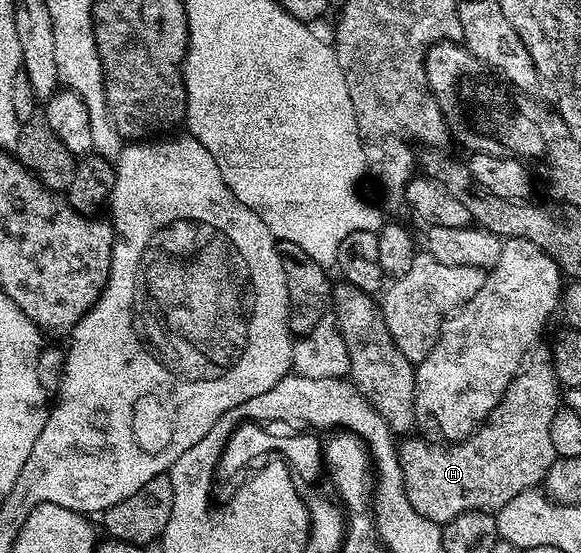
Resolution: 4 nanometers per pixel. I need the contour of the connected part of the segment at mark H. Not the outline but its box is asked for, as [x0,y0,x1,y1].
[399,363,558,526]

